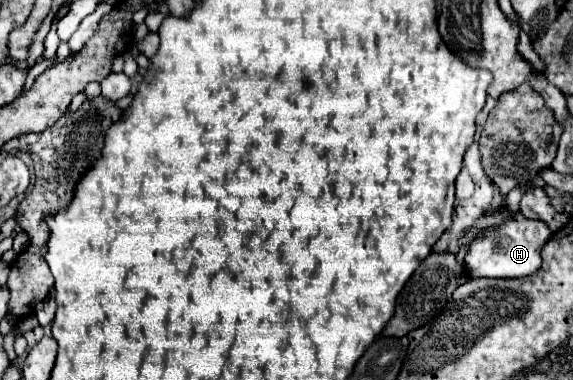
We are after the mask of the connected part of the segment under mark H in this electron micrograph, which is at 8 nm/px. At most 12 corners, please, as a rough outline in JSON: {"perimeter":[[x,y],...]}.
{"perimeter":[[508,220],[470,242],[468,276],[524,278],[550,230]]}

